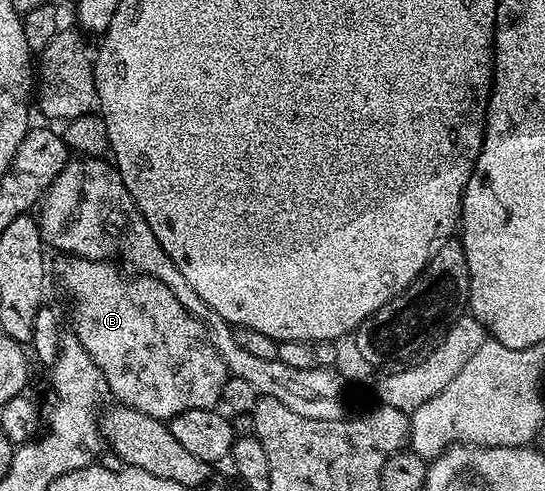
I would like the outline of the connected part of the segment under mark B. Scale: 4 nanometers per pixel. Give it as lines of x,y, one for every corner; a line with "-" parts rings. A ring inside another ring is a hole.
64,260
67,261
63,264
63,284
75,291
75,309
71,312
73,335
103,371
108,393
115,396
118,403
128,404
164,422
185,410
218,405
229,375
225,362
221,354
217,354
207,328
177,302
177,294
173,294
165,282
153,276
130,276
105,260

